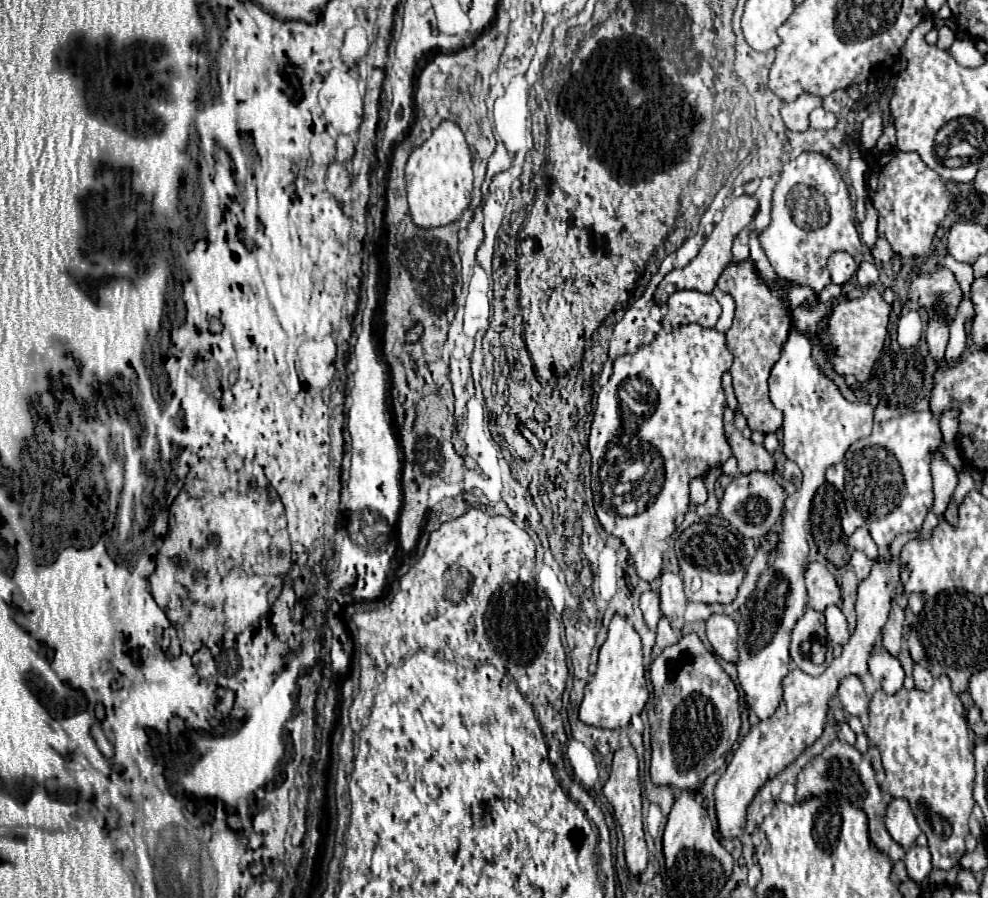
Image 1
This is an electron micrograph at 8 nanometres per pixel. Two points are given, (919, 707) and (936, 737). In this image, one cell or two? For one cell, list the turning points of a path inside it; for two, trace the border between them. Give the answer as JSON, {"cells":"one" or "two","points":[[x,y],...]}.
{"cells":"one","points":[[925,716],[935,734]]}

